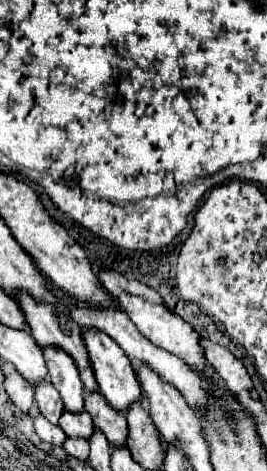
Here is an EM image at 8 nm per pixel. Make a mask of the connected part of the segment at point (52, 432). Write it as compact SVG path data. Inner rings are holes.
M42 414L34 416L34 428L36 428L36 434L38 434L42 440L50 442L50 444L62 446L62 442L66 440L64 430L60 430L60 426L56 426L56 424L48 422L48 420L46 420Z

